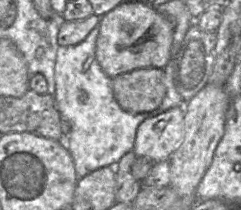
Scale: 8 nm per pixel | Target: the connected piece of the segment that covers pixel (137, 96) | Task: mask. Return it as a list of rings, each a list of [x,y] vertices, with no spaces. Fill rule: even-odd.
[[[140,68],[112,79],[112,88],[120,107],[132,114],[152,112],[166,95],[164,69]]]

